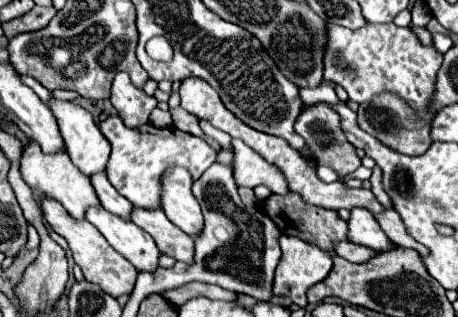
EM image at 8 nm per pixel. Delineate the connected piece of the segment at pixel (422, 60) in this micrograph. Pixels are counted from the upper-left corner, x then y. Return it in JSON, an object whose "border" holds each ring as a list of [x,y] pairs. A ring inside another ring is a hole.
{"border":[[[328,23],[326,39],[324,81],[342,85],[350,101],[368,103],[374,95],[388,91],[402,97],[418,113],[432,109],[432,95],[436,91],[436,73],[442,63],[442,53],[432,47],[424,47],[410,27],[384,23],[350,31]]]}

